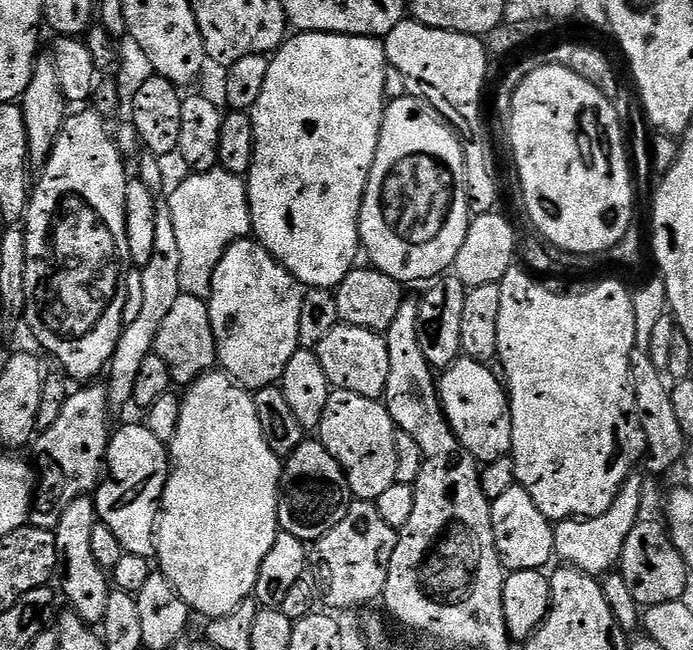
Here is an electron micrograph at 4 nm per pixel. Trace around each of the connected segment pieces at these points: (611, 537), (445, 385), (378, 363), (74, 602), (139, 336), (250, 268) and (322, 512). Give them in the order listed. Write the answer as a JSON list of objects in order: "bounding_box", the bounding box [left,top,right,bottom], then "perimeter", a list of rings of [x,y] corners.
[{"bounding_box":[555,474,644,578],"perimeter":[[[639,474],[629,476],[628,481],[620,488],[618,498],[606,510],[606,514],[598,514],[587,518],[561,520],[555,525],[556,556],[565,565],[577,568],[588,576],[597,578],[613,571],[620,563],[622,546],[626,538],[630,538],[630,530],[634,530],[636,521],[641,519],[640,507],[644,504],[644,480]]]},{"bounding_box":[438,358,512,465],"perimeter":[[[461,358],[443,369],[438,376],[438,391],[440,404],[444,407],[444,417],[452,427],[453,434],[459,438],[460,445],[471,456],[475,456],[481,465],[494,462],[494,458],[502,458],[512,451],[512,405],[501,377],[497,373],[496,377],[488,368],[491,367],[479,360]]]},{"bounding_box":[314,322,390,400],"perimeter":[[[341,322],[330,330],[330,334],[326,334],[326,338],[322,338],[322,342],[318,342],[314,351],[333,389],[362,394],[362,398],[371,400],[383,397],[390,378],[390,350],[387,339],[381,333]]]},{"bounding_box":[54,494,110,626],"perimeter":[[[85,494],[74,498],[74,502],[70,502],[66,510],[62,510],[62,518],[54,529],[58,580],[64,583],[64,596],[68,599],[67,607],[93,626],[99,625],[104,619],[110,591],[109,573],[102,566],[98,566],[98,558],[94,558],[94,549],[90,547],[90,537],[96,523],[98,517],[95,499]]]},{"bounding_box":[106,206,182,409],"perimeter":[[[166,206],[156,209],[154,218],[154,251],[150,254],[150,262],[140,269],[142,274],[142,311],[138,319],[124,325],[124,330],[118,338],[118,346],[112,355],[112,363],[107,369],[106,387],[108,389],[108,402],[113,409],[120,408],[123,404],[133,403],[134,382],[138,382],[138,369],[142,361],[153,355],[156,346],[156,331],[162,326],[162,318],[170,314],[174,302],[182,294],[178,282],[178,266],[180,257],[178,251],[178,238],[174,235],[174,218]]]},{"bounding_box":[206,238,303,390],"perimeter":[[[252,238],[236,240],[214,270],[212,292],[206,301],[219,367],[249,390],[273,387],[284,376],[286,362],[300,348],[298,317],[303,297],[300,281],[259,242]]]},{"bounding_box":[276,438,349,542],"perimeter":[[[306,438],[298,446],[298,450],[294,450],[294,454],[283,461],[276,515],[283,531],[294,534],[299,540],[315,542],[331,528],[338,526],[342,518],[346,518],[349,503],[346,474],[319,439]]]}]

